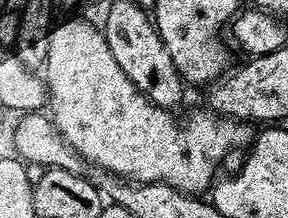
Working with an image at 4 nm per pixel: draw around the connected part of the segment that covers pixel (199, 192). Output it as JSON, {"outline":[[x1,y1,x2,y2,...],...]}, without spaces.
{"outline":[[65,19,61,24,59,22,52,28,49,34,50,47,46,53,46,59,43,64,43,78,46,87,49,89,49,101,47,104,48,114,51,116,53,123,57,126,57,132,64,137,67,145,71,145,71,149,75,149,75,153,79,153,86,164,92,165,97,171,108,171,109,174,117,176,122,181,132,181,134,183,166,183,168,187,173,187,177,191,182,191,185,195,204,196,206,192,212,188,215,180,218,178,221,166,224,165,225,159,232,157,236,151,244,152,246,148,252,144,255,138,255,131,248,123,242,123,240,119,227,119,223,115,216,114,208,109,202,111,193,111,185,120,180,123,176,119,172,110,156,107,146,95,139,89,135,89,135,85,131,85,131,77,127,77,127,73,123,73,123,69,119,69,119,64,115,61,115,57,111,57,111,49,105,40,105,32,100,26,97,27,93,23,88,23,85,19]]}

